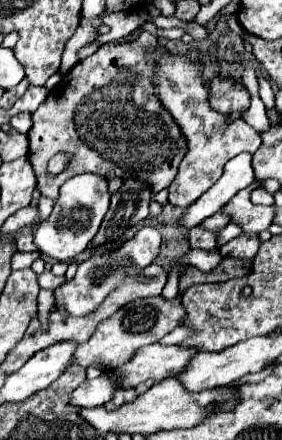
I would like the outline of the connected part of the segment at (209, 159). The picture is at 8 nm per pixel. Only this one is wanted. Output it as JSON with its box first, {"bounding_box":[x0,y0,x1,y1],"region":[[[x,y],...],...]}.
{"bounding_box":[153,51,261,207],"region":[[[193,51],[189,57],[179,57],[179,55],[161,57],[157,75],[153,79],[161,95],[161,101],[171,111],[175,121],[181,125],[189,145],[189,151],[179,165],[179,173],[169,185],[169,201],[179,207],[187,207],[195,199],[199,199],[201,193],[205,193],[221,177],[223,165],[229,159],[233,159],[243,151],[255,153],[261,145],[259,133],[253,131],[243,119],[229,121],[229,115],[221,115],[209,107],[207,91],[201,83],[201,71],[195,65],[195,61],[197,61],[197,51]]]}

